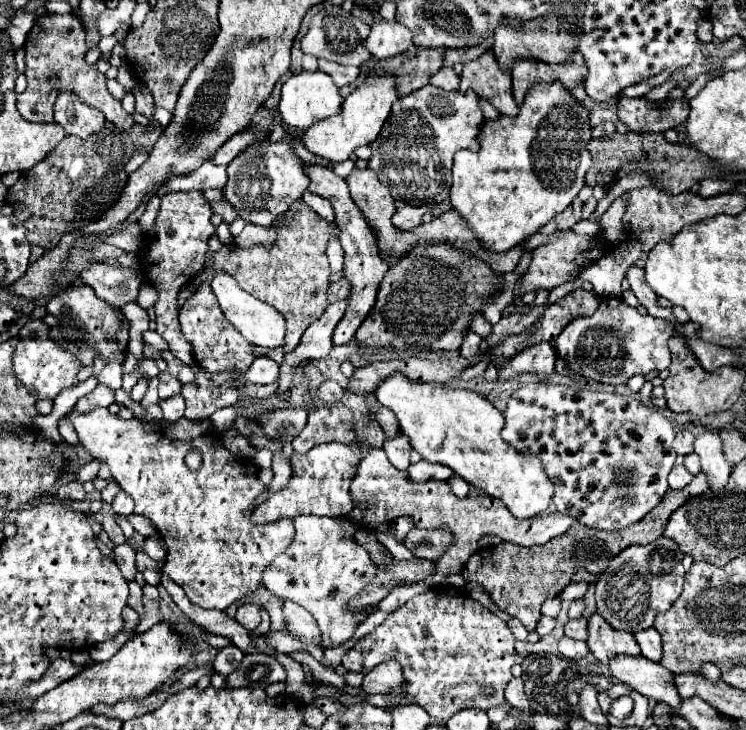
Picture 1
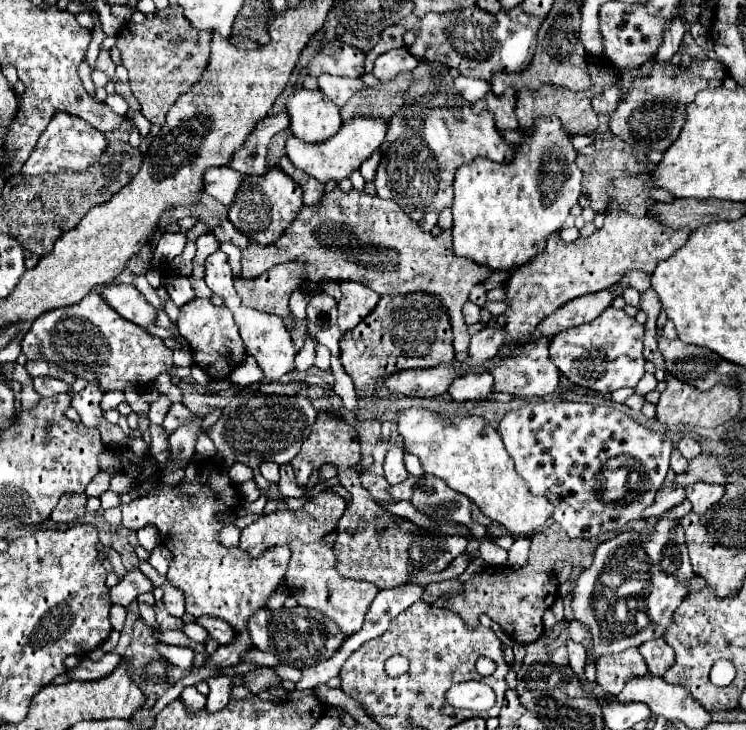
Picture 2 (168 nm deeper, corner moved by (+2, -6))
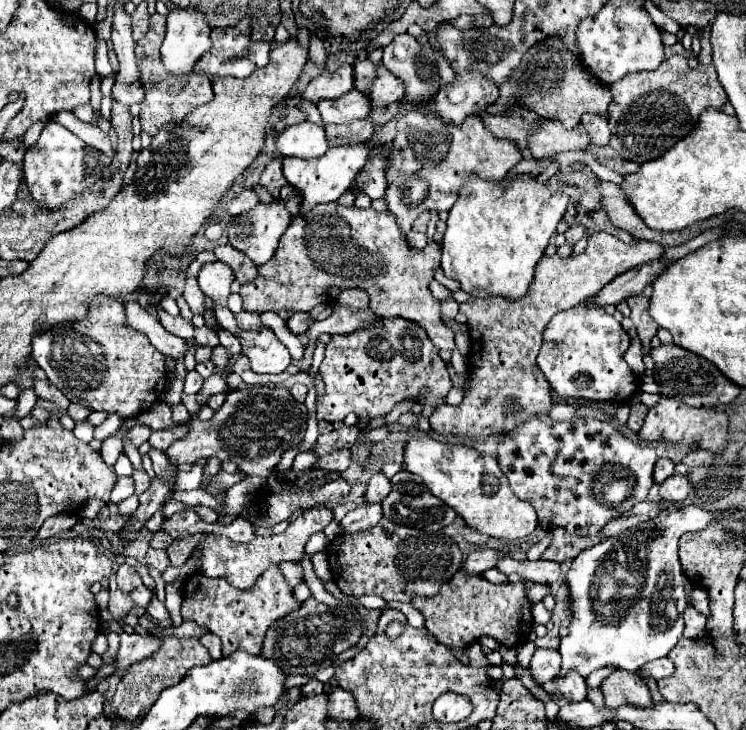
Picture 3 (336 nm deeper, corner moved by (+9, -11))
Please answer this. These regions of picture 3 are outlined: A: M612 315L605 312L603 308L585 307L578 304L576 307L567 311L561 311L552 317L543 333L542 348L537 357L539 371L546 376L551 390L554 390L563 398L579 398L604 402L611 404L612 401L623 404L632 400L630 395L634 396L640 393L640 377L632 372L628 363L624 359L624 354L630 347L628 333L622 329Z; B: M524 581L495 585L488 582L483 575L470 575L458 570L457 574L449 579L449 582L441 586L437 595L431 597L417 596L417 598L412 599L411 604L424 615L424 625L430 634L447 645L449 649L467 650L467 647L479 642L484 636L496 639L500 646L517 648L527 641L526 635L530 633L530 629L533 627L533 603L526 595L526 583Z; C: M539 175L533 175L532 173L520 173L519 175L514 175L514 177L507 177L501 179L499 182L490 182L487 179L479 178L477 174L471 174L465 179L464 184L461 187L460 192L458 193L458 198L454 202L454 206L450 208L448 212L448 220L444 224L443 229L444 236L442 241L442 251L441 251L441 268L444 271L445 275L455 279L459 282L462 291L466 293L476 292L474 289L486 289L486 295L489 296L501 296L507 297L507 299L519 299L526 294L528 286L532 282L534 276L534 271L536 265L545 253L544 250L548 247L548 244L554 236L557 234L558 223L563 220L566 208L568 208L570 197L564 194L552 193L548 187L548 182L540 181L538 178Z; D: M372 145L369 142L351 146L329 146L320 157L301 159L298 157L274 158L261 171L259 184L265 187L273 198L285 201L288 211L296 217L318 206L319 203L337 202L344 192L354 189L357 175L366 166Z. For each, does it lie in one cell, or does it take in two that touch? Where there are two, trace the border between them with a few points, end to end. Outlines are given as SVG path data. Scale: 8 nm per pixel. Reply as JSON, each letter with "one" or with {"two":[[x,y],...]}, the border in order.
{"A":"one","B":"one","C":"one","D":{"two":[[281,159],[283,176],[301,195],[301,212]]}}

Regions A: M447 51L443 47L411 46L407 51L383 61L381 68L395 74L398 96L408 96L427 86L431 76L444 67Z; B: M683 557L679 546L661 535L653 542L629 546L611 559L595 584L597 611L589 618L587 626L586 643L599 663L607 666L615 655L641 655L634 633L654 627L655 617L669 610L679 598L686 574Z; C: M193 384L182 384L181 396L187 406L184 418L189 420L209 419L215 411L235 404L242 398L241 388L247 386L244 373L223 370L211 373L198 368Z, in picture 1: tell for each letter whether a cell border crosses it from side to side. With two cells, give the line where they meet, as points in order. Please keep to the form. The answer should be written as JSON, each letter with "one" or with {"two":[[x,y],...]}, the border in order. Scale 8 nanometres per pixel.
{"A":"one","B":{"two":[[596,612],[602,615],[615,628],[626,629],[633,633]]},"C":"one"}

